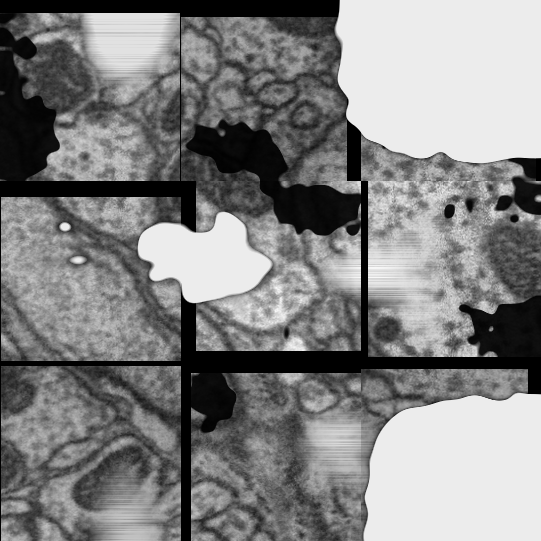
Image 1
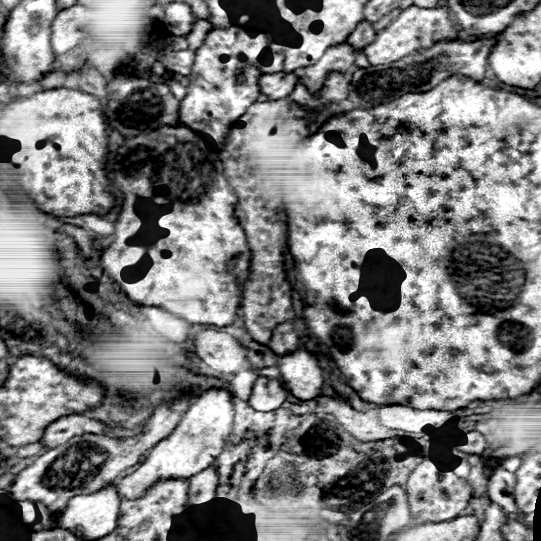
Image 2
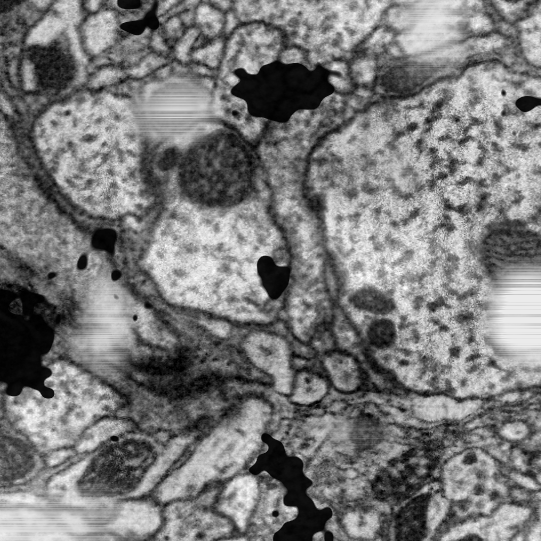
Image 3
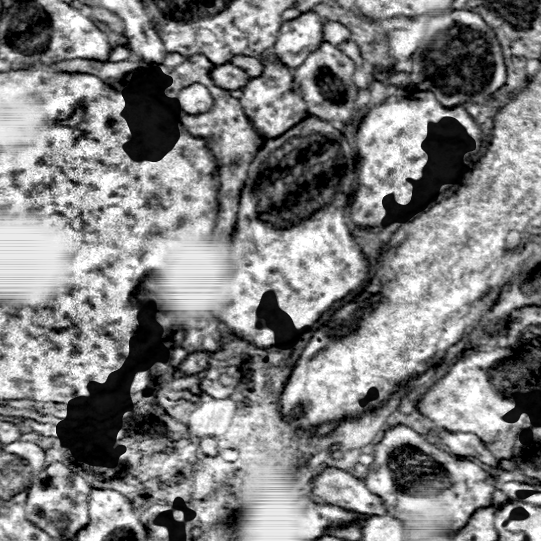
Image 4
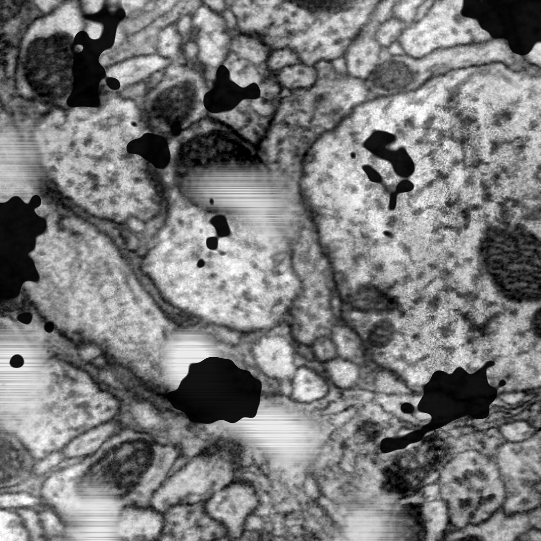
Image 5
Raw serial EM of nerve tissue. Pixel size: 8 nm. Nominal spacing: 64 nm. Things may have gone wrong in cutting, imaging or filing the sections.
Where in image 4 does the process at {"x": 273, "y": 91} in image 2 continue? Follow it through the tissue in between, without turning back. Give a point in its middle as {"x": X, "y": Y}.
{"x": 228, "y": 77}

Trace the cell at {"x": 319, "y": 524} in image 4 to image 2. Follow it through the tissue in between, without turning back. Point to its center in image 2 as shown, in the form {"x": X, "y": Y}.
{"x": 203, "y": 491}

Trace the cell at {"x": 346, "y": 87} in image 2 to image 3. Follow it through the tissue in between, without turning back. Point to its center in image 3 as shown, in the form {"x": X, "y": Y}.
{"x": 364, "y": 70}

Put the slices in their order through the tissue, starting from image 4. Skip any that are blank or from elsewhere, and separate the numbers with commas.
4, 1, 5, 3, 2

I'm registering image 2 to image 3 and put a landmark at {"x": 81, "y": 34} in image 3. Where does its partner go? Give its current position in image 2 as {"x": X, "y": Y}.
{"x": 51, "y": 35}

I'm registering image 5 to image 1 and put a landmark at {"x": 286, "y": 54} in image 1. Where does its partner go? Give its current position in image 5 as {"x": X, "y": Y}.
{"x": 300, "y": 37}

